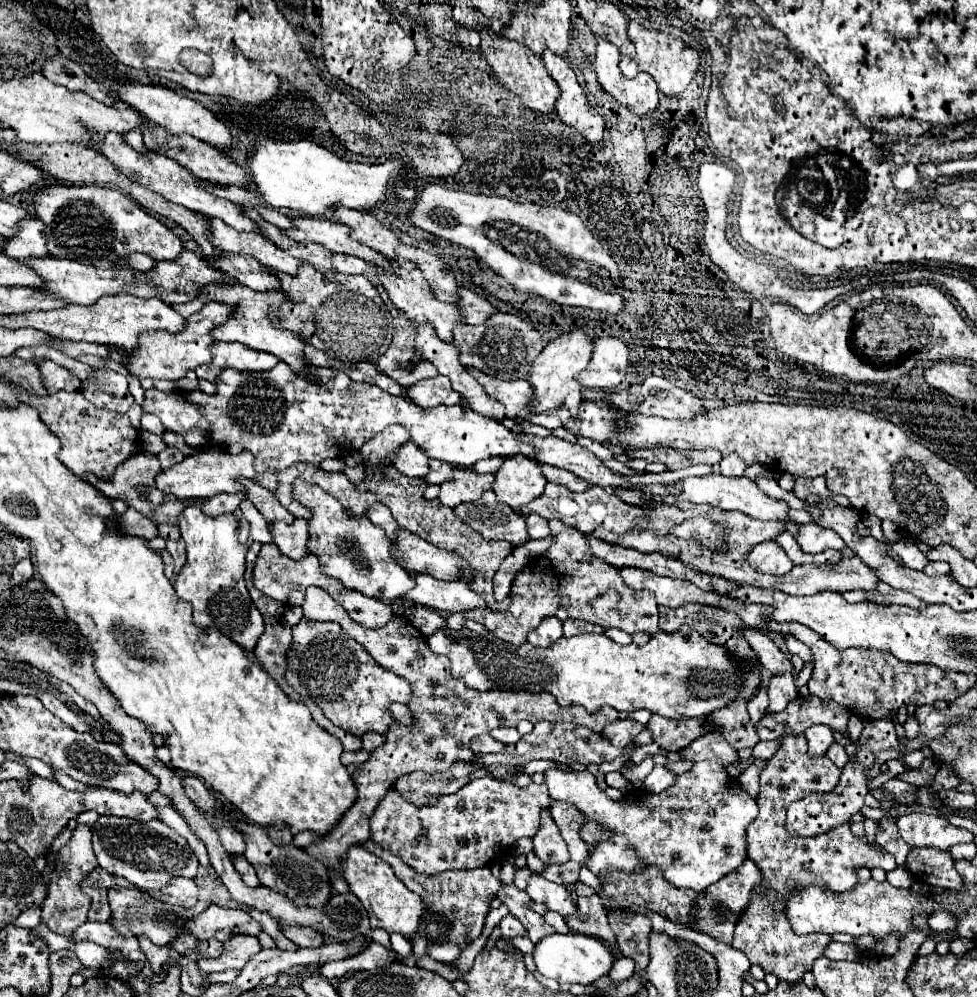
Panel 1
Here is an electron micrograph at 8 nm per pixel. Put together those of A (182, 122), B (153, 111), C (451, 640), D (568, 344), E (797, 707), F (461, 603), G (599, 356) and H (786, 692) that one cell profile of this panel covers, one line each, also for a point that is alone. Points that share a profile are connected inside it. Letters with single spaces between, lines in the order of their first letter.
A B
C
D
E
F
G
H

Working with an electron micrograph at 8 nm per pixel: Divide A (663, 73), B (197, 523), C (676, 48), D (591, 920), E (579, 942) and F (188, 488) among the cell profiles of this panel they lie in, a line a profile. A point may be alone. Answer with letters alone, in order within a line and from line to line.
A C
B
D
E
F

